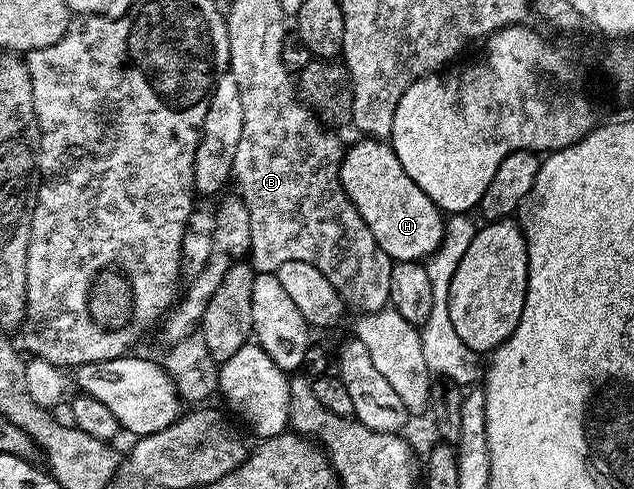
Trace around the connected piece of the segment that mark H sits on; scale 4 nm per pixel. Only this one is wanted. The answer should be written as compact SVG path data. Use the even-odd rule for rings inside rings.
M365 136L345 147L338 178L356 212L368 224L368 232L376 236L376 244L394 262L422 262L429 259L442 243L446 230L443 211L404 172L404 164L396 156L389 141Z

